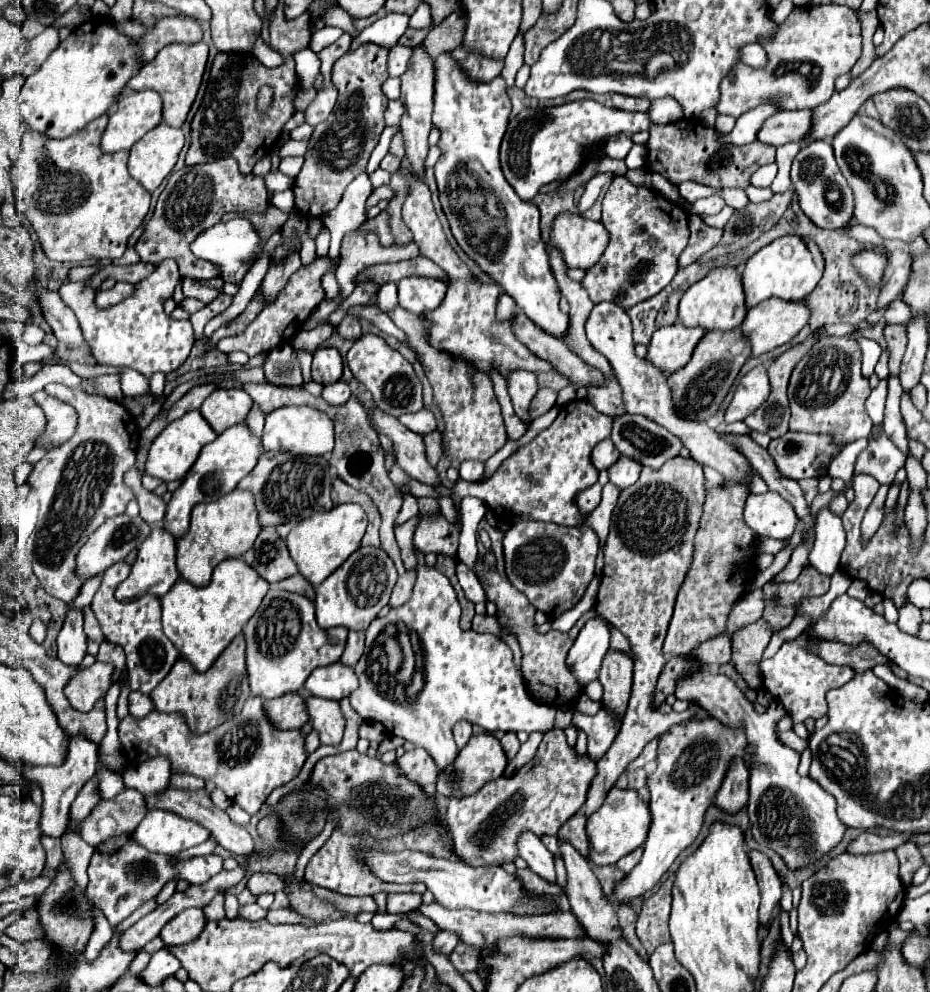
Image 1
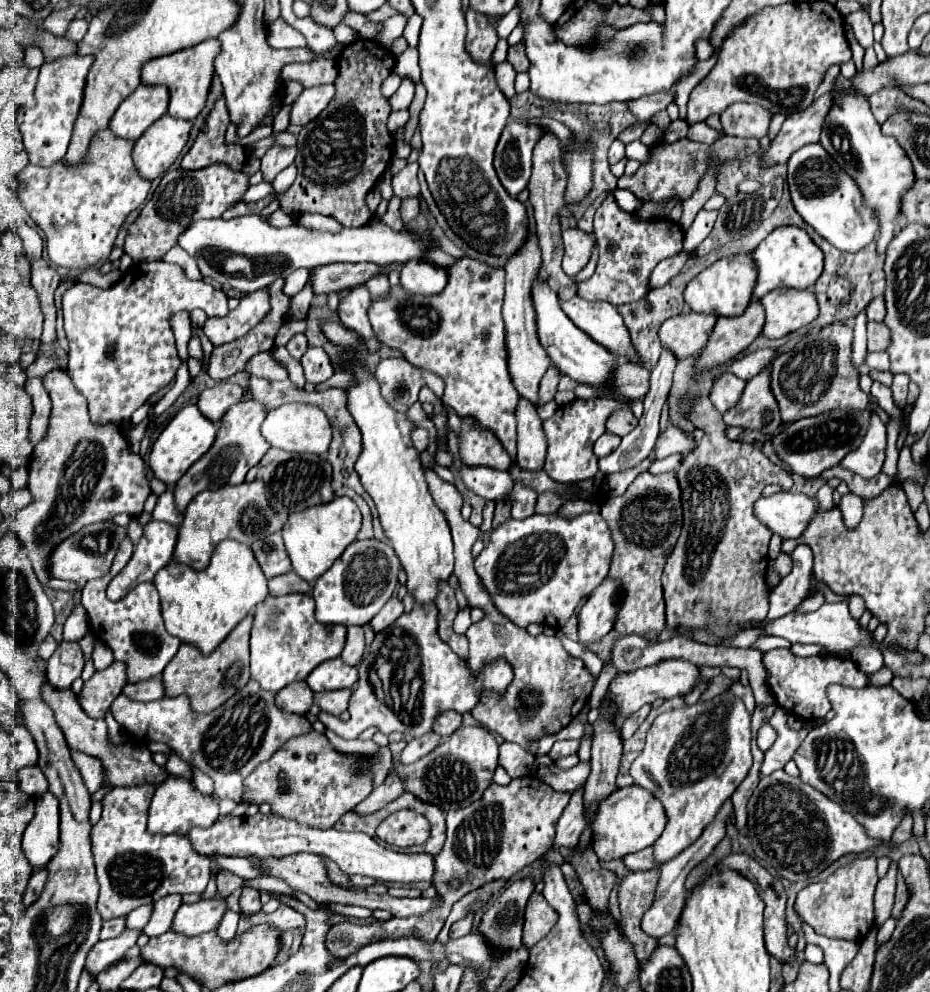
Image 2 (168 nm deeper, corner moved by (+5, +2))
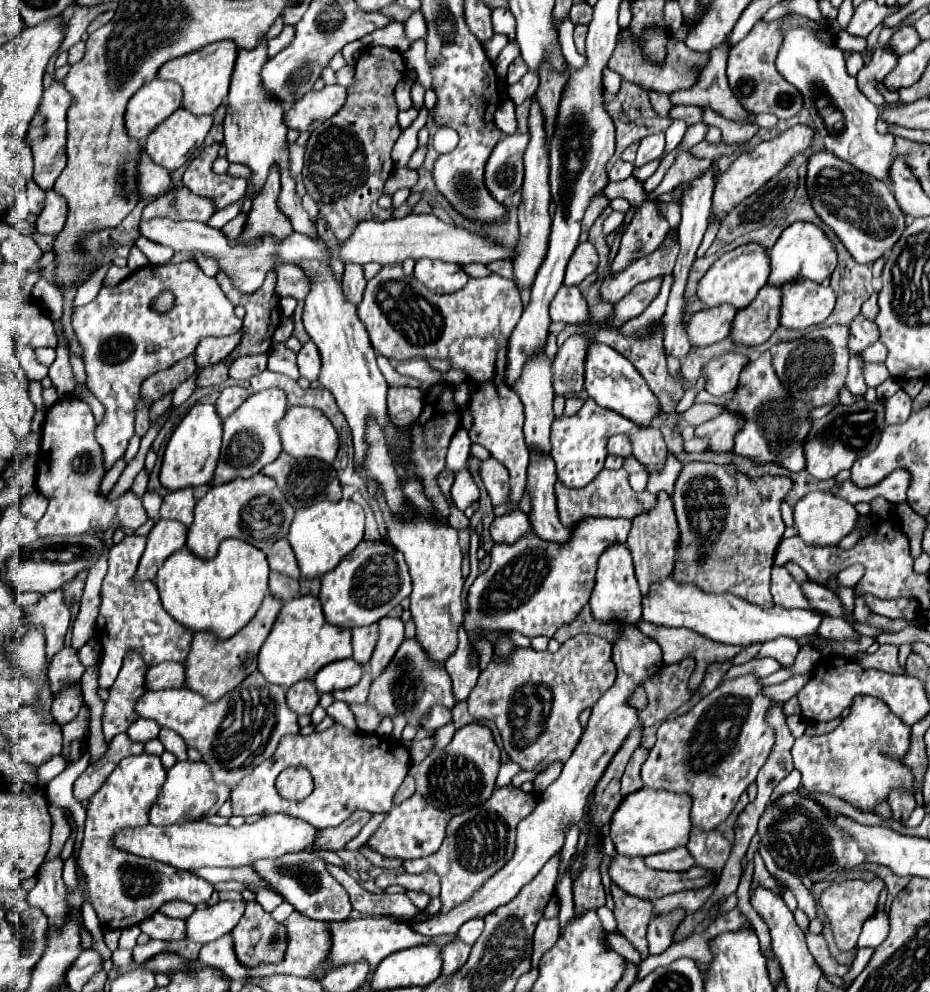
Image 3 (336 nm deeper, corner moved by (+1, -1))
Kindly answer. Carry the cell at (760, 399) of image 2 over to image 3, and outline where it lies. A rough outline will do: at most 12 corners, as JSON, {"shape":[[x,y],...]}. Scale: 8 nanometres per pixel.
{"shape":[[732,413],[696,427],[696,437],[708,437],[712,453],[732,451],[732,435],[740,417]]}

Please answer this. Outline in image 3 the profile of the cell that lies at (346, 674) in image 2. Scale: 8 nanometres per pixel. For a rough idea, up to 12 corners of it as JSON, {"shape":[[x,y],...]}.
{"shape":[[354,659],[326,665],[316,677],[320,693],[348,689],[362,677]]}

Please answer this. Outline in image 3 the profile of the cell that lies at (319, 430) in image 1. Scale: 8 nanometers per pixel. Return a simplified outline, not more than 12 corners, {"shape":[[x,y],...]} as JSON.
{"shape":[[290,407],[278,429],[292,457],[332,463],[338,433],[318,409]]}

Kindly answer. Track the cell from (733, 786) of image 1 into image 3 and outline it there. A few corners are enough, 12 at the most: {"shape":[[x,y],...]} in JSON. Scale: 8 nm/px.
{"shape":[[682,911],[652,917],[648,925],[650,955],[672,945]]}

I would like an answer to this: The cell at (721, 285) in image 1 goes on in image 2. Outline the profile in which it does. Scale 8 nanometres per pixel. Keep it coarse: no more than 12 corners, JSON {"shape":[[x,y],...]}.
{"shape":[[728,256],[692,278],[692,312],[740,316],[750,304],[756,264]]}

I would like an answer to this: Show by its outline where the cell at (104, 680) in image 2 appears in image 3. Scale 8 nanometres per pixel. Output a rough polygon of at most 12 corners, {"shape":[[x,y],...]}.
{"shape":[[128,651],[102,727],[110,743],[136,719],[136,701],[146,693],[146,663]]}

